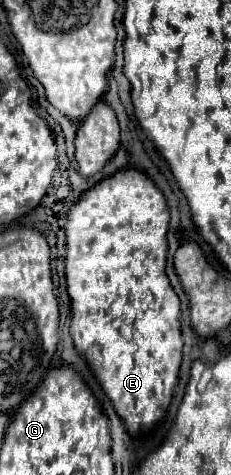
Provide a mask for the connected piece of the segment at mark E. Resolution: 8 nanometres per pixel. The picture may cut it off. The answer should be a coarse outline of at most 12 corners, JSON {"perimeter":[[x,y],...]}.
{"perimeter":[[137,169],[65,223],[71,337],[131,437],[179,379],[169,209]]}

